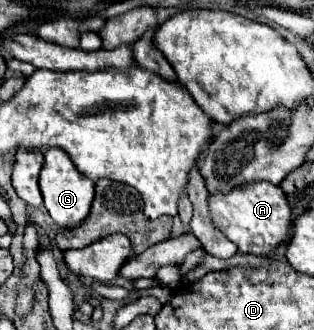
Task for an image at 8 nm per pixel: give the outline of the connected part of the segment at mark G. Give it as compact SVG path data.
M46 148L40 170L40 190L44 196L44 206L58 226L78 226L78 222L82 222L90 210L90 202L94 198L94 180L82 176L66 152L60 148Z

